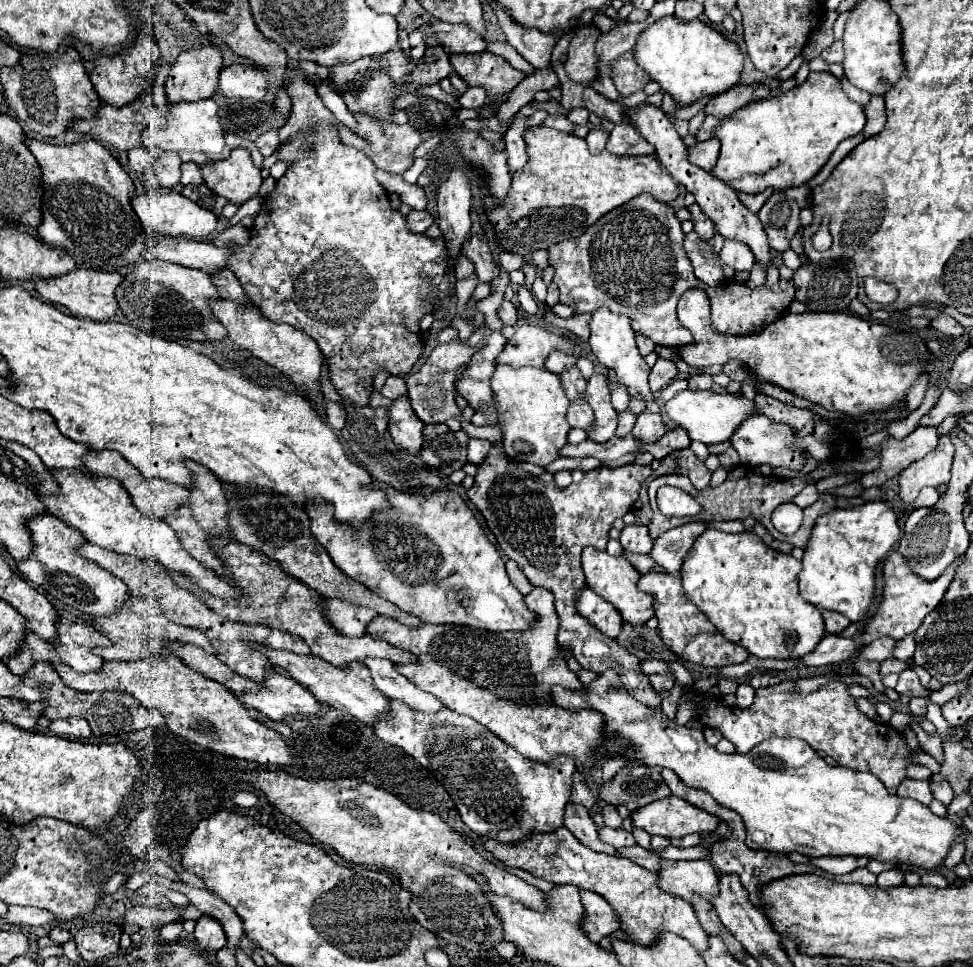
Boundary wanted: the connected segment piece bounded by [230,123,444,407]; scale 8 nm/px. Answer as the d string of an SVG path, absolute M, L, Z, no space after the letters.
M316 123L314 131L298 133L294 139L282 143L278 147L276 155L278 155L278 159L290 161L290 167L284 173L284 177L276 183L276 189L268 197L268 203L264 203L264 207L268 211L268 219L264 219L260 225L258 225L258 221L254 221L256 229L252 227L254 233L250 233L250 243L244 245L244 247L234 247L236 259L232 259L230 271L238 277L246 295L252 299L252 303L262 311L262 315L268 321L286 323L286 325L292 325L296 329L302 329L304 333L308 333L318 343L324 357L328 359L330 381L336 387L338 395L342 399L348 399L356 407L364 407L364 405L368 405L368 399L370 399L370 393L372 393L372 377L374 377L376 371L384 369L390 375L406 375L406 373L410 373L412 365L416 363L418 355L422 353L422 339L420 339L420 325L418 323L426 313L430 313L432 307L424 307L424 303L420 303L418 287L420 287L424 277L434 279L432 283L436 283L436 287L440 285L442 275L444 275L444 239L442 237L430 239L426 235L416 235L416 233L410 233L406 229L406 217L400 215L400 211L390 209L388 191L374 177L376 165L372 163L372 159L368 159L364 153L360 153L354 147L344 145L340 141L336 125Z

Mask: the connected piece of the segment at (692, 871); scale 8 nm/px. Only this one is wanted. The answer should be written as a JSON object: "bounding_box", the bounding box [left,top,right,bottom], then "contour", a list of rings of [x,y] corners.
{"bounding_box":[660,859,718,903],"contour":[[[662,859],[660,865],[660,885],[670,895],[676,895],[684,901],[692,901],[694,895],[700,895],[708,903],[712,903],[718,897],[718,873],[710,861]]]}

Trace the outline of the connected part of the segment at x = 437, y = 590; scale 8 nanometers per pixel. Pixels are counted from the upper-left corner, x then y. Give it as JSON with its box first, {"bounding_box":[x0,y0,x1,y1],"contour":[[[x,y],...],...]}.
{"bounding_box":[304,483,536,631],"contour":[[[382,483],[376,485],[388,495],[392,511],[376,513],[360,533],[354,533],[348,525],[336,523],[332,519],[332,505],[322,499],[314,499],[304,507],[312,521],[312,535],[316,535],[318,543],[332,555],[332,561],[340,571],[366,583],[366,587],[376,591],[382,599],[388,599],[402,611],[420,617],[424,623],[452,623],[488,631],[526,631],[536,623],[536,615],[526,607],[524,595],[512,587],[504,571],[504,559],[458,493],[416,499],[416,495],[390,491],[388,487],[382,487]]]}

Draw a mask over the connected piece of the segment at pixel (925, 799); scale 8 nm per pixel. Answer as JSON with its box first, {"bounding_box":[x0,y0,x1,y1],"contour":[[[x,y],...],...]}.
{"bounding_box":[898,779,932,805],"contour":[[[904,779],[904,783],[900,785],[900,791],[898,791],[898,797],[910,797],[910,799],[916,799],[924,805],[930,805],[930,801],[932,801],[930,783],[916,781],[916,779]]]}

